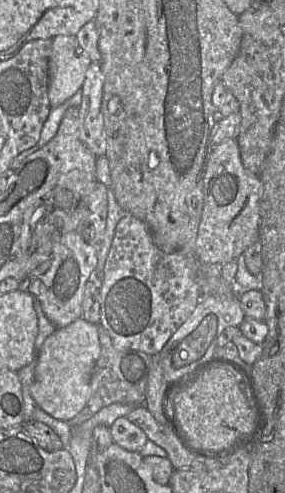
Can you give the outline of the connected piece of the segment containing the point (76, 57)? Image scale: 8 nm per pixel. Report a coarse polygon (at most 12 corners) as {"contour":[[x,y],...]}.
{"contour":[[76,36],[52,39],[51,108],[82,88],[91,62]]}

